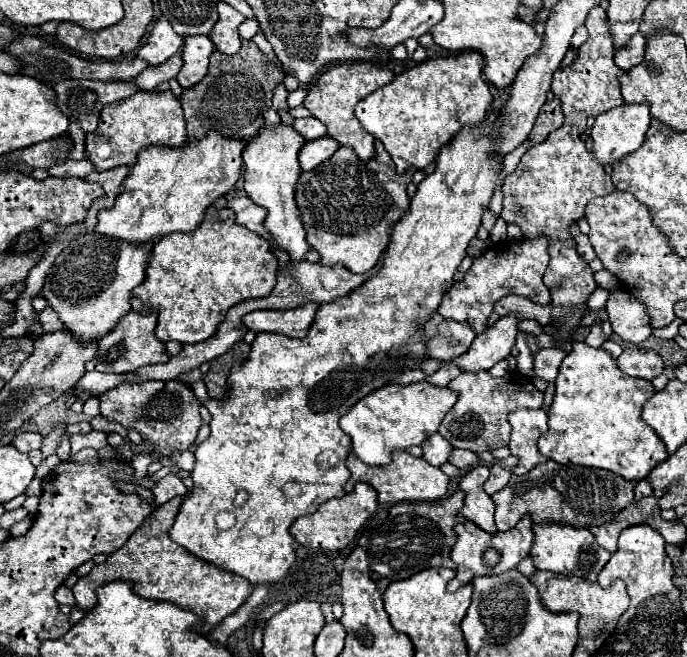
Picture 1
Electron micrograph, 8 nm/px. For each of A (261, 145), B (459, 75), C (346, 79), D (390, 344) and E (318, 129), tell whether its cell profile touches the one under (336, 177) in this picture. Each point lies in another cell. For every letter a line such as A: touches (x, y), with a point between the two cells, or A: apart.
A: touches (300, 212)
B: touches (391, 158)
C: touches (358, 155)
D: touches (392, 228)
E: apart

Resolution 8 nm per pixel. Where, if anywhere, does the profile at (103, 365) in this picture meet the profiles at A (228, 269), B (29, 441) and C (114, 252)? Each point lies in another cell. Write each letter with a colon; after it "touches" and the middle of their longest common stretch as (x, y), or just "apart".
A: touches (156, 323)
B: apart
C: touches (116, 324)

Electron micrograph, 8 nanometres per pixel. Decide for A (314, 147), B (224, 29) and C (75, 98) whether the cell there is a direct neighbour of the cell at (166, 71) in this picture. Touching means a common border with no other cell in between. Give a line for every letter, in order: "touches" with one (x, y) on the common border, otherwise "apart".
A: apart
B: apart
C: touches (137, 84)

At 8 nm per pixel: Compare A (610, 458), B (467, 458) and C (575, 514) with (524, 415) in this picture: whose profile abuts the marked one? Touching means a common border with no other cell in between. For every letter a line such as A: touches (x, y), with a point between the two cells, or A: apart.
A: touches (540, 437)
B: apart
C: touches (529, 470)

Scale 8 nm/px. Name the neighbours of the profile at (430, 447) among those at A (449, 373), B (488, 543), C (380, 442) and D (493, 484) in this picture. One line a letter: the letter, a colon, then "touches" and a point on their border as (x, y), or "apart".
A: apart
B: apart
C: touches (427, 437)
D: apart

